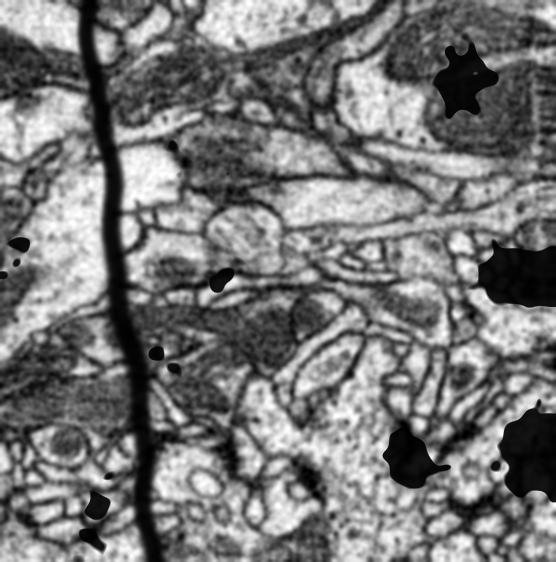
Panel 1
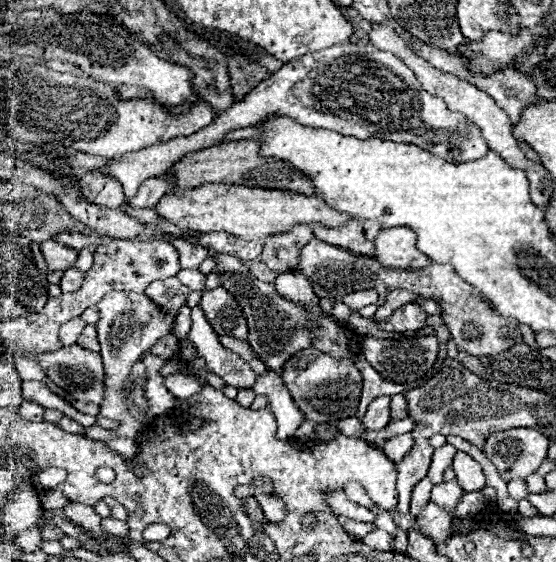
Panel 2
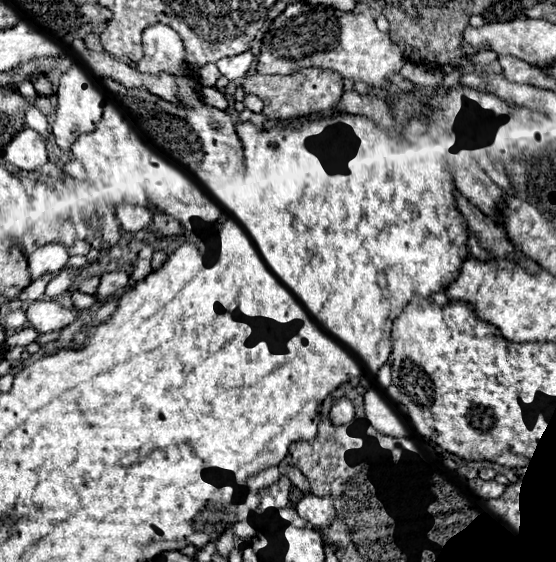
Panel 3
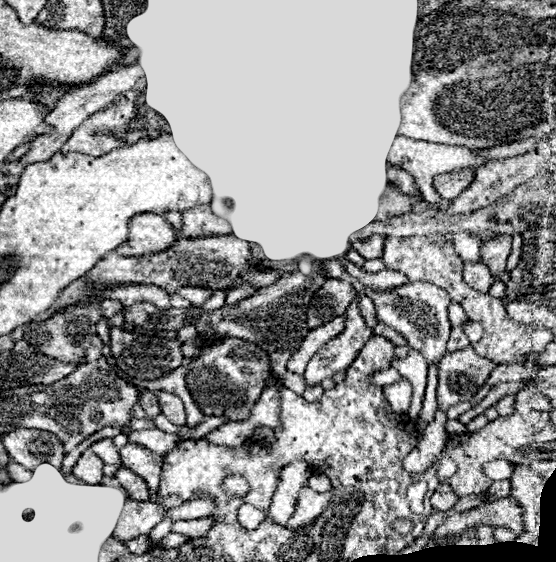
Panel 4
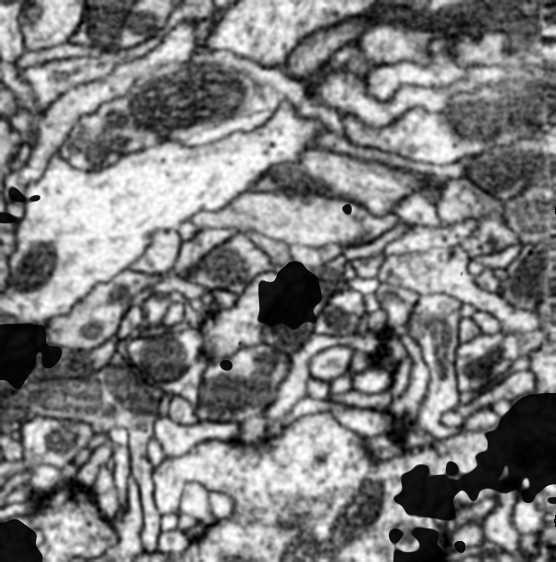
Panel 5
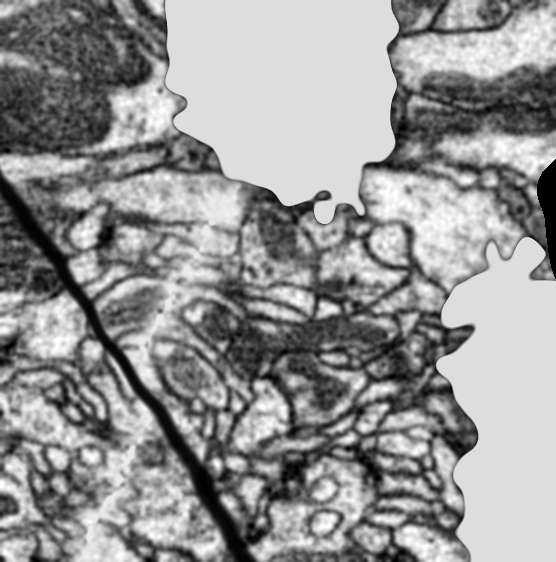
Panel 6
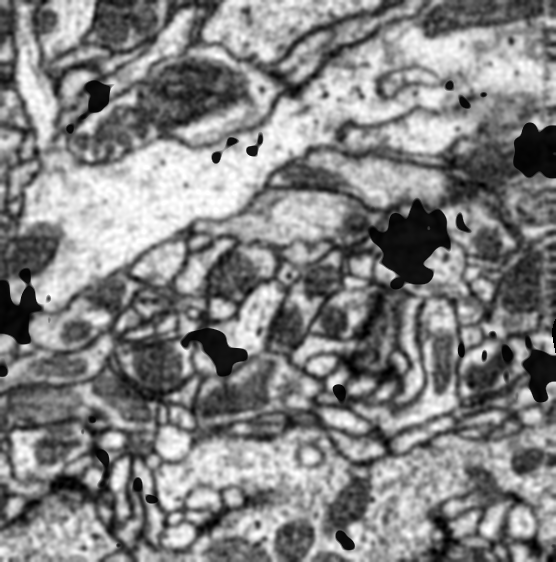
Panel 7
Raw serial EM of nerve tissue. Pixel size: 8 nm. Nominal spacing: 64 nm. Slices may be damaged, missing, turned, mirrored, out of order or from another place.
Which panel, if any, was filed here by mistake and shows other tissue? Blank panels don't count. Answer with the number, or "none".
3

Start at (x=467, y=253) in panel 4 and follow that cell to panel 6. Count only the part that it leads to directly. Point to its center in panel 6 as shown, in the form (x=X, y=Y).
(x=85, y=234)

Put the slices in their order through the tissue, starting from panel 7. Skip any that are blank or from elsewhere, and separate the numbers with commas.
7, 5, 2, 4, 1, 6

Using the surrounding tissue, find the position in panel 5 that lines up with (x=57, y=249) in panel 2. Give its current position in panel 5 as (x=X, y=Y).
(x=503, y=250)

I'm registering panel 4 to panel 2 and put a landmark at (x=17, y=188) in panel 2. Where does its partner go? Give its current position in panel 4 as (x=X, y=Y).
(x=543, y=181)

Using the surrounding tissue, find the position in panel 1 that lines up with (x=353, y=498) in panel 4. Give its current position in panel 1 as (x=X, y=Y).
(x=337, y=507)

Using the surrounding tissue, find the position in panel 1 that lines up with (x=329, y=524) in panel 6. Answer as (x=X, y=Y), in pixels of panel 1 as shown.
(x=190, y=512)

